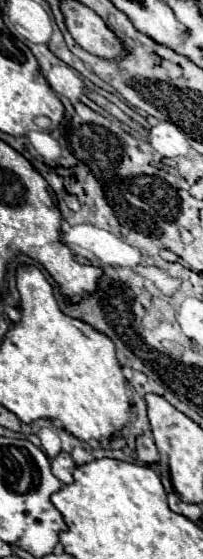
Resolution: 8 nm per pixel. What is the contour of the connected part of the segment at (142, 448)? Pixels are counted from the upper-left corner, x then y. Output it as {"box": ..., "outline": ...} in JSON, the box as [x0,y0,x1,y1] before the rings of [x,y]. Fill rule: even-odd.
{"box":[135,432,159,464],"outline":[[[143,432],[141,436],[137,436],[137,444],[135,444],[135,452],[137,452],[137,460],[141,464],[149,464],[149,462],[159,462],[159,454],[153,442],[151,432]]]}

